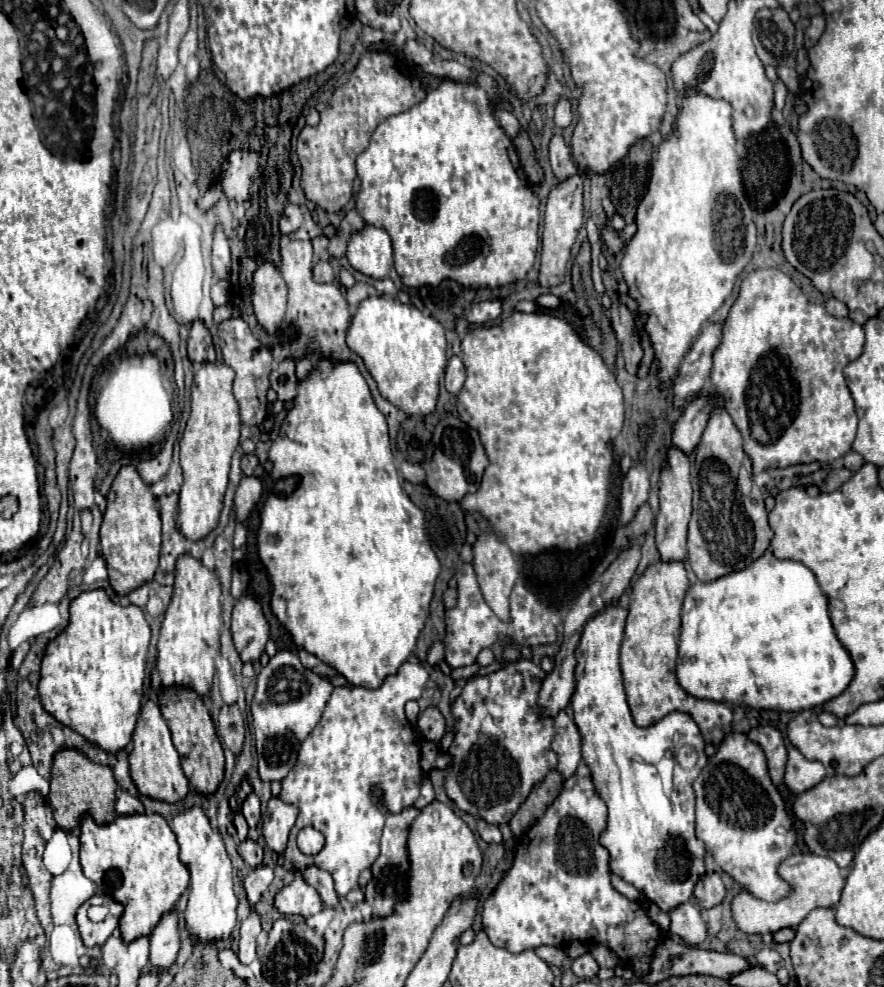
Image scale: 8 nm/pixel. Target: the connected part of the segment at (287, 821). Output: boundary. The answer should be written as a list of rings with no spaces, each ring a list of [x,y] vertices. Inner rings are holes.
[[[272,798],[266,808],[266,816],[262,818],[262,836],[270,850],[282,854],[286,850],[290,828],[294,826],[298,816],[298,808],[292,804],[284,804],[280,798]]]

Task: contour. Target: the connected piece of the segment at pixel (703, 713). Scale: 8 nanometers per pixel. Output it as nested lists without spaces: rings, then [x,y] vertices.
[[[658,562],[656,566],[648,566],[648,570],[636,580],[626,618],[626,632],[620,648],[624,688],[632,718],[638,726],[652,726],[672,710],[686,712],[700,726],[704,742],[718,748],[732,732],[732,710],[724,702],[710,702],[690,696],[680,688],[676,680],[680,612],[688,586],[690,582],[682,562]]]

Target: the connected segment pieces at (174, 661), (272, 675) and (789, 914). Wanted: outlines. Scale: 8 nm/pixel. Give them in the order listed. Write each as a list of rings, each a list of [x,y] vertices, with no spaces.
[[[182,554],[176,560],[176,580],[170,606],[166,610],[160,640],[158,640],[158,672],[162,686],[190,686],[200,696],[206,696],[214,676],[214,658],[220,652],[222,628],[222,586],[214,570],[206,568],[202,560]]]
[[[280,650],[274,658],[270,658],[256,680],[258,682],[250,710],[258,752],[258,774],[260,780],[274,782],[282,780],[292,770],[298,752],[296,746],[300,746],[300,742],[318,724],[334,686],[312,670],[304,668],[298,656],[288,650]]]
[[[794,852],[786,860],[780,862],[778,874],[782,880],[786,880],[792,888],[792,892],[778,900],[778,902],[764,902],[754,898],[748,890],[740,890],[732,898],[732,920],[736,928],[744,934],[766,934],[766,932],[778,932],[780,928],[794,928],[804,920],[814,908],[832,908],[840,900],[840,892],[844,888],[844,874],[836,866],[834,860],[812,856],[804,852]]]

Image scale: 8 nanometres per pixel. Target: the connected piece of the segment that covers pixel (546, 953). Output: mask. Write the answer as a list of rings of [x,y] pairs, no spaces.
[[[540,946],[540,948],[536,948],[536,954],[538,954],[544,962],[554,964],[554,966],[562,966],[562,964],[564,964],[564,958],[566,958],[564,950],[562,950],[562,948],[554,948],[554,946]]]

